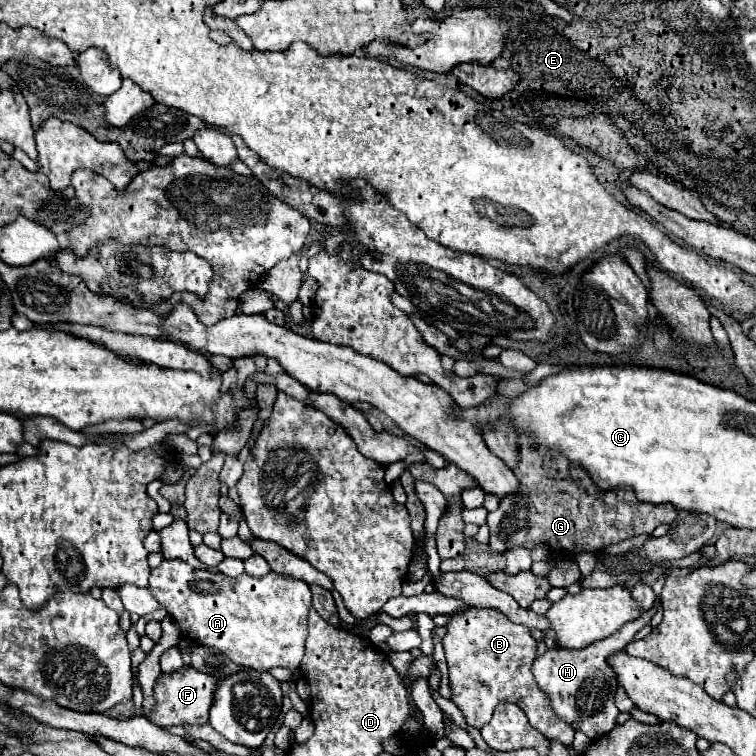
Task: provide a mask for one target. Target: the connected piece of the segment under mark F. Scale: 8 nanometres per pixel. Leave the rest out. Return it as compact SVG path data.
M193 667L179 669L175 673L163 673L155 685L157 709L149 721L169 727L169 725L205 725L209 721L209 707L213 705L213 691L217 689L217 677L205 675Z

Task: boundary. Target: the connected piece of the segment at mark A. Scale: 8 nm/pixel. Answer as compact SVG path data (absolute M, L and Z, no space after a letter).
M165 559L159 567L151 569L149 591L179 623L185 637L221 651L233 663L255 671L269 671L271 667L287 667L291 671L299 669L305 651L307 613L311 609L311 591L305 581L273 571L265 577L249 577L243 573L241 577L231 579L207 569L193 569L181 559Z

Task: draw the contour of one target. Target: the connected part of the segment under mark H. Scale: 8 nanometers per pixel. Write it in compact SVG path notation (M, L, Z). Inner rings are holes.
M657 603L653 605L653 609L645 615L641 615L635 621L625 623L625 627L621 627L621 631L615 631L613 635L609 635L607 639L601 639L597 643L591 643L591 647L579 649L579 651L565 651L559 647L547 649L543 655L539 655L533 665L533 677L537 681L537 685L541 687L541 691L547 695L549 705L553 707L555 715L569 723L575 731L585 733L591 741L599 739L601 735L607 735L617 721L619 709L615 705L615 693L617 693L617 675L613 671L613 667L609 667L607 659L619 651L623 651L629 641L635 637L635 633L645 627L651 617L657 611Z

